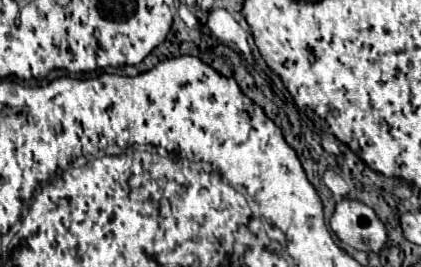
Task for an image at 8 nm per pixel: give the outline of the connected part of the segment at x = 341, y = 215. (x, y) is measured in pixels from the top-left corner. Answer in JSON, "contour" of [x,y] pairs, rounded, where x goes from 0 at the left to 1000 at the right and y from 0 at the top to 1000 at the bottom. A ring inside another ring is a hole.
{"contour":[[[810,745],[781,843],[805,903],[853,940],[905,940],[919,903],[919,865],[891,790],[848,745]]]}

